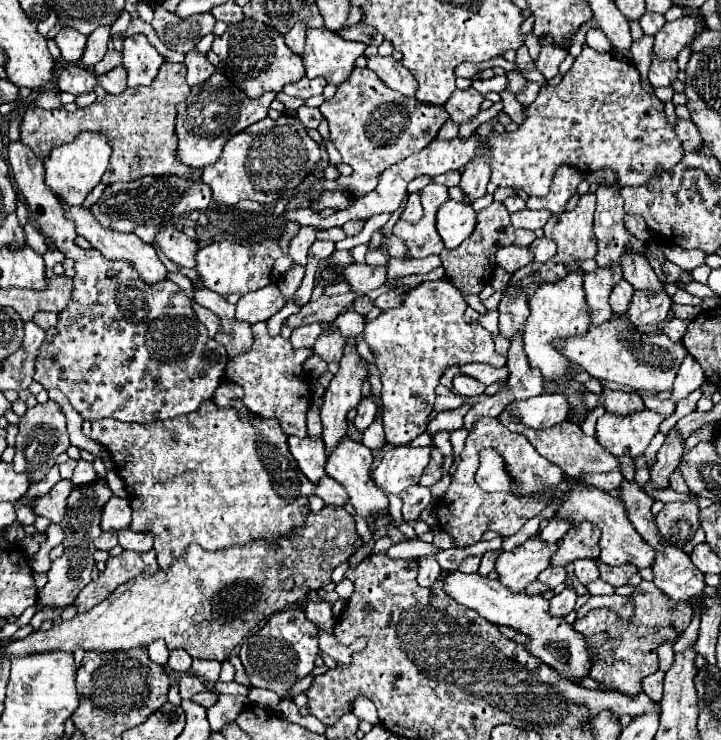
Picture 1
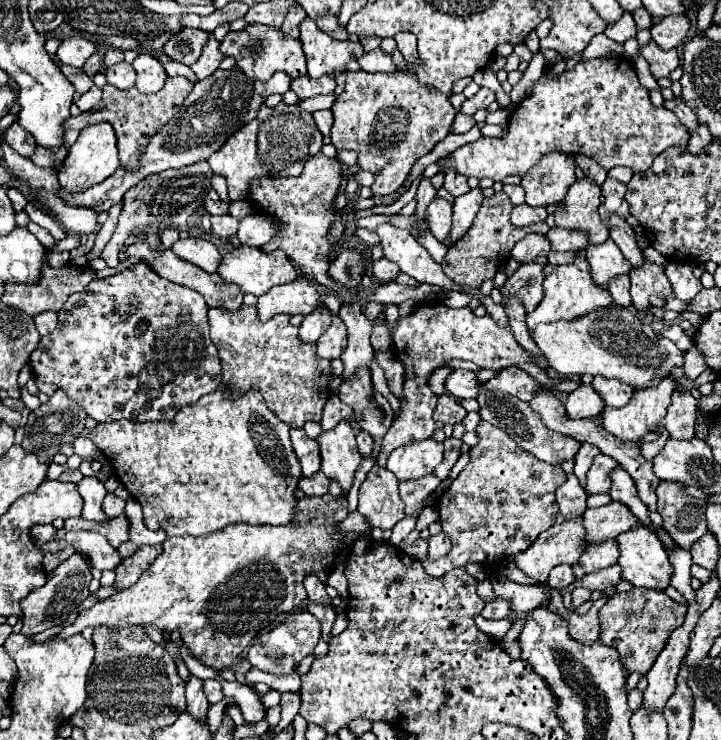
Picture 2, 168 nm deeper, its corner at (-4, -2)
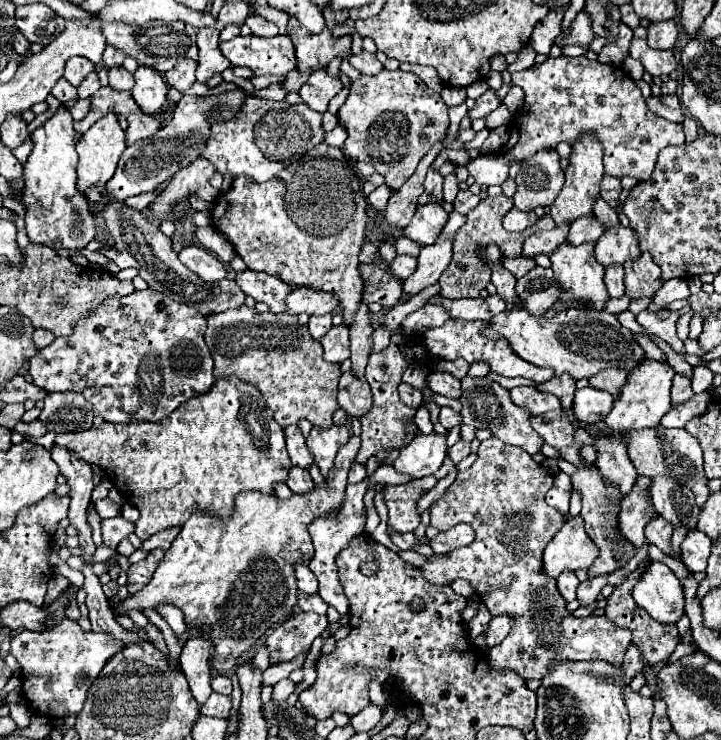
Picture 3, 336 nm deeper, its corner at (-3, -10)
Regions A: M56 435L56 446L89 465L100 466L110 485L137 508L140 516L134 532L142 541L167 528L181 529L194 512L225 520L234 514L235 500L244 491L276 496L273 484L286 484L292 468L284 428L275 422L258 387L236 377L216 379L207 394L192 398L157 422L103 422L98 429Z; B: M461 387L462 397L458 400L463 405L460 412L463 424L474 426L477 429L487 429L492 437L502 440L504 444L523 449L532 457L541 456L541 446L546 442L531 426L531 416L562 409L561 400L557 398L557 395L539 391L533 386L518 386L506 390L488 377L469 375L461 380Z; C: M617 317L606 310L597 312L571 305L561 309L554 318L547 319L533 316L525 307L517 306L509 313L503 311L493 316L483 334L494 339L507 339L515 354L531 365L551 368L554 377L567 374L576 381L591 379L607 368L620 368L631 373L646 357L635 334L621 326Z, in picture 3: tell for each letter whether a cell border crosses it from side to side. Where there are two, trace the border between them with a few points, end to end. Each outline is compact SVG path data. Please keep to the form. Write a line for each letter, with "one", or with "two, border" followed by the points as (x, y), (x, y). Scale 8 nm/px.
A: one
B: two, border (509, 390), (510, 399), (531, 415)
C: one

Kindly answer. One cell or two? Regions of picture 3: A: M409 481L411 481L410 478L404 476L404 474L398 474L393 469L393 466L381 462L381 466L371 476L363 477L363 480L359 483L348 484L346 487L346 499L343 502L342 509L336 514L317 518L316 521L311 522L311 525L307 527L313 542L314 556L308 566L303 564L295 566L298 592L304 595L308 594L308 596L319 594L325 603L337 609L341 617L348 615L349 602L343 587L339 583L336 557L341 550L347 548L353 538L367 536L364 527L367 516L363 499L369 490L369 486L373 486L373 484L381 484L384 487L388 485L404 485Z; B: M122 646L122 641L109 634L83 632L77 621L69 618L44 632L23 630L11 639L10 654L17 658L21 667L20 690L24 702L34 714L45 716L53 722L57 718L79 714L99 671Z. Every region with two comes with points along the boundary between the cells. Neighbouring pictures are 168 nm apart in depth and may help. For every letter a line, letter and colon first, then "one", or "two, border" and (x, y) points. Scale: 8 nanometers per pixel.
A: two, border (308, 566), (317, 582), (318, 593)
B: one

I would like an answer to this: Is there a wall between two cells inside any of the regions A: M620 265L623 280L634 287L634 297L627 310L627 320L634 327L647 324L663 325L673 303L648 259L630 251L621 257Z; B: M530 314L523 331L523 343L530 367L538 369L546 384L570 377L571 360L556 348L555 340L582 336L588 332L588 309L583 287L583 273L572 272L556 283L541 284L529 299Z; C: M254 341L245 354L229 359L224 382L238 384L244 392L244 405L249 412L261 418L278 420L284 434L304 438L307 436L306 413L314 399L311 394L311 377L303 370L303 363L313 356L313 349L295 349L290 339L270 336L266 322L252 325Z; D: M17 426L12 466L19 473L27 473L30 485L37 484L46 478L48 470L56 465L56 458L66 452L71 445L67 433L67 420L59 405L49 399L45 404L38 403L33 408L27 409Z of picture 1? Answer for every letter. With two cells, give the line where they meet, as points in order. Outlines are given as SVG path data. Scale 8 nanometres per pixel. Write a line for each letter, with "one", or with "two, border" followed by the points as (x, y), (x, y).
A: two, border (634, 291), (645, 291), (649, 294), (661, 290), (664, 291)
B: one
C: one
D: one

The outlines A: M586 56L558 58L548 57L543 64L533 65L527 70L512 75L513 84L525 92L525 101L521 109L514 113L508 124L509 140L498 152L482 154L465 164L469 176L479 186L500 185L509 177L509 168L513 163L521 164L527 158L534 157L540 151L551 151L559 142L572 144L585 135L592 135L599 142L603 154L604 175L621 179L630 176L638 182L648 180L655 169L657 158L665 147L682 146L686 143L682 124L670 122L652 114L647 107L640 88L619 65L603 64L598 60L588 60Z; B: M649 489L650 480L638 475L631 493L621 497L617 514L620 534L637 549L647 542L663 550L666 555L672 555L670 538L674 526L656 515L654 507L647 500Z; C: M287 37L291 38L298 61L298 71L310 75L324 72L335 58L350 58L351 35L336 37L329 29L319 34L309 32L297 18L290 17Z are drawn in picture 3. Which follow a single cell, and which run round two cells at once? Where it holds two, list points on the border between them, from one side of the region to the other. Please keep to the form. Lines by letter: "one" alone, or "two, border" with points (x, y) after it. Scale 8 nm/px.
A: one
B: two, border (656, 516), (644, 526), (643, 533), (646, 541)
C: one

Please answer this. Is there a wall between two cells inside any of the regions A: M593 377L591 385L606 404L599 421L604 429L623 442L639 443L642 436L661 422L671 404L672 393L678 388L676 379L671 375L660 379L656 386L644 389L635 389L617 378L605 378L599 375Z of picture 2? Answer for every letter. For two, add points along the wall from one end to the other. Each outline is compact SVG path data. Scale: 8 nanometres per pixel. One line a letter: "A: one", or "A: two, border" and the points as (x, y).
A: two, border (634, 388), (629, 400), (624, 405), (619, 407), (606, 406)

